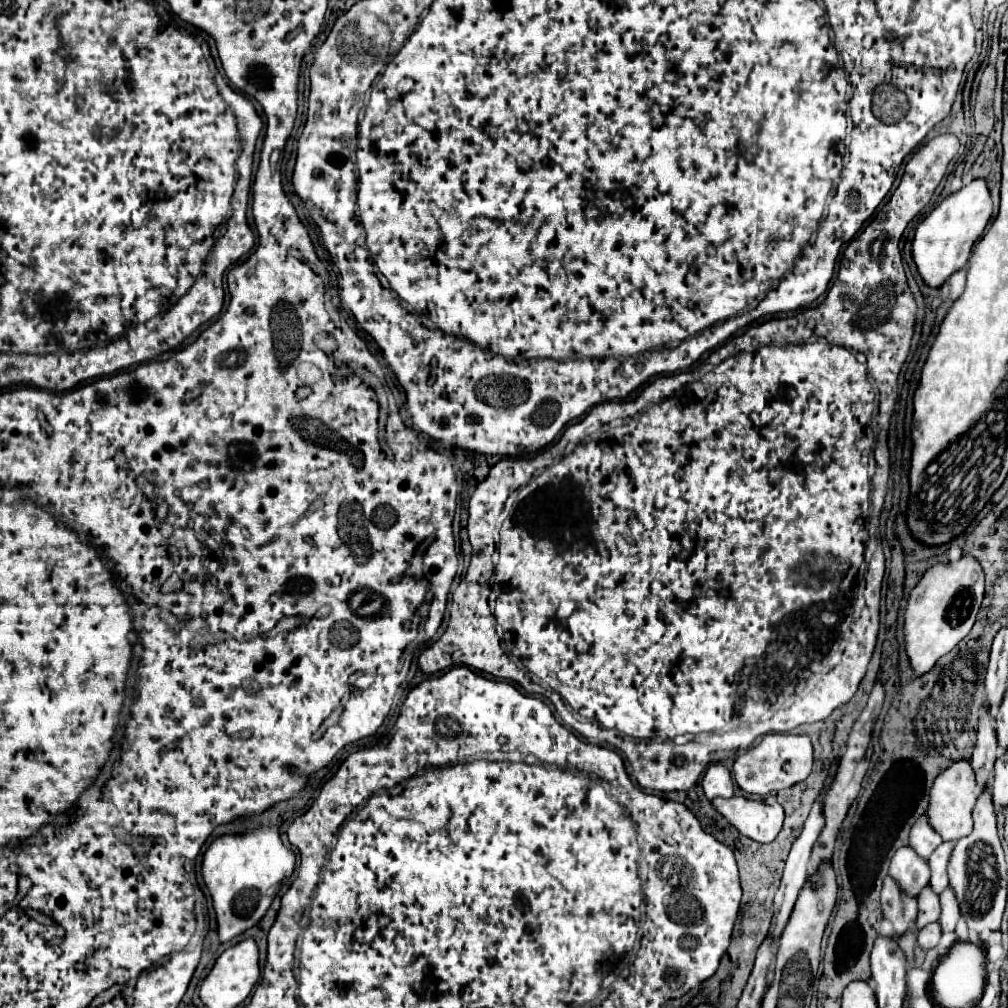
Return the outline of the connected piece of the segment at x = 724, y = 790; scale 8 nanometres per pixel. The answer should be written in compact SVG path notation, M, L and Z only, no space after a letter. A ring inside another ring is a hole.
M712 763L702 779L702 789L708 799L714 797L732 797L734 793L734 781L730 771L722 763Z

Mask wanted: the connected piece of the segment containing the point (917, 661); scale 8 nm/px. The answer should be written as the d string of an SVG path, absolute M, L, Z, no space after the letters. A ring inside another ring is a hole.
M962 555L958 561L932 565L918 585L912 589L906 613L904 635L906 653L916 675L922 675L934 667L934 663L946 655L956 643L960 643L972 629L984 597L984 571L976 557Z

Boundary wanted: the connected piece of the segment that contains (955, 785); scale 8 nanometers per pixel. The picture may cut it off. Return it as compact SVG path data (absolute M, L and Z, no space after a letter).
M968 759L952 761L934 781L930 791L930 805L928 805L928 819L930 825L942 835L944 841L958 841L966 837L972 827L972 809L978 799L978 785L972 763Z

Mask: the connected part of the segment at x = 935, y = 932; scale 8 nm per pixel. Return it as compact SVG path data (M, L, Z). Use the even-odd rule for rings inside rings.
M936 921L936 923L930 923L928 927L922 927L922 929L918 931L918 943L920 943L920 947L924 947L924 949L932 949L932 947L938 945L940 935L942 935L942 929L940 929L938 921Z

